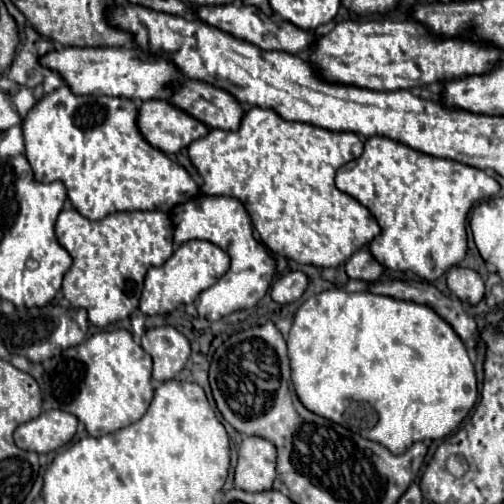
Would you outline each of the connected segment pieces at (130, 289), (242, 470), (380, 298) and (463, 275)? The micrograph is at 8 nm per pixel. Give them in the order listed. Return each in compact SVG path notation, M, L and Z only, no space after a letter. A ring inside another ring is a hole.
M75 209L61 211L57 225L57 239L73 257L73 265L63 277L63 297L71 303L73 309L85 309L89 321L95 327L107 327L109 323L127 319L137 307L143 291L143 279L149 267L165 263L173 253L173 223L163 211L131 211L131 213L113 213L105 219L91 221Z
M243 437L239 461L235 467L235 487L259 493L273 487L275 481L275 447L261 437Z
M329 289L301 303L287 337L287 349L293 389L309 411L341 423L365 439L385 445L395 455L405 453L415 441L441 440L451 434L477 400L475 369L464 342L453 327L427 305L373 293Z
M465 267L449 269L447 287L457 299L461 299L463 303L469 303L469 305L477 305L485 295L485 283L483 283L481 275L473 269L465 269Z

